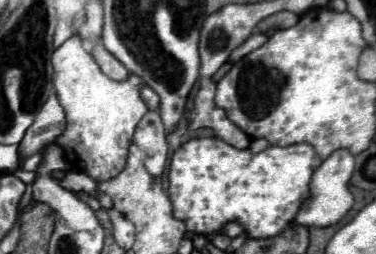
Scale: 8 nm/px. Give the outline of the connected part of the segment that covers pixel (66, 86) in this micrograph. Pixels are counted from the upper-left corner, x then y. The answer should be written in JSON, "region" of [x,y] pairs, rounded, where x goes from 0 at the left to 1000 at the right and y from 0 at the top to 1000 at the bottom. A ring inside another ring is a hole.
{"region":[[[205,130],[141,201],[136,248],[152,390],[173,429],[173,453],[184,461],[184,492],[152,547],[152,571],[199,594],[205,626],[215,626],[221,642],[226,681],[253,713],[311,697],[332,657],[354,516],[375,461],[391,445],[391,413],[370,374],[370,343],[380,335],[375,303],[348,295],[332,319],[290,311],[226,193],[221,154]]]}

